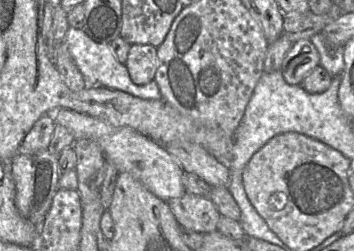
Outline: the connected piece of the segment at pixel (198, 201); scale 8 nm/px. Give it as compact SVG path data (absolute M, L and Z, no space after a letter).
M185 192L181 197L166 201L183 229L206 234L217 230L217 224L221 214L210 197L203 197Z

